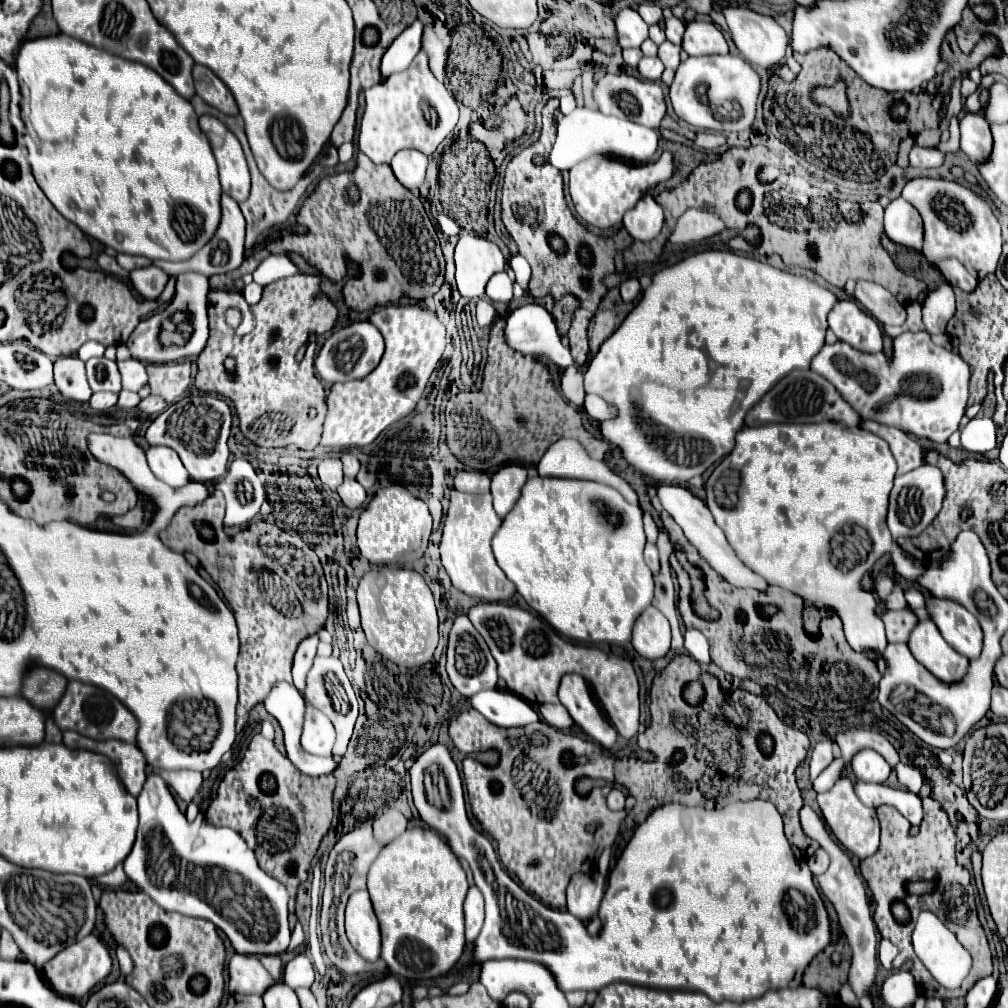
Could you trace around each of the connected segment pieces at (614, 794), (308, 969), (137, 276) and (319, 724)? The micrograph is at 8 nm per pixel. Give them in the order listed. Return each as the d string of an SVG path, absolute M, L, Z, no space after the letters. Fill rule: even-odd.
M614 787L614 789L610 791L610 795L608 795L608 807L610 807L612 811L620 811L620 809L624 809L624 801L626 801L626 793Z
M294 955L284 965L284 981L288 987L310 987L314 983L314 967L306 955Z
M146 265L132 271L132 285L144 299L158 299L166 283L168 275L156 265Z
M306 705L306 721L302 731L302 747L310 755L332 755L332 747L336 741L336 731L330 723L330 719L316 711L314 707Z

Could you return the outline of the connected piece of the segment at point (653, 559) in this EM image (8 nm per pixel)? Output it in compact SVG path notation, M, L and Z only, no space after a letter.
M648 543L646 551L644 551L644 557L646 557L648 567L654 571L654 575L658 575L660 573L660 561L658 561L658 549L656 549L656 545Z

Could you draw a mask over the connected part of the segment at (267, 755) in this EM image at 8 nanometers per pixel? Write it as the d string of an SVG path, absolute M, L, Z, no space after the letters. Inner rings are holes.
M258 733L254 735L244 759L226 773L218 795L206 811L206 819L210 823L226 825L238 831L256 853L258 865L286 885L290 893L290 913L294 913L298 885L306 881L310 861L316 855L322 837L330 829L334 785L334 775L308 777L298 771L272 741ZM262 775L272 775L276 779L276 791L264 793L260 789Z

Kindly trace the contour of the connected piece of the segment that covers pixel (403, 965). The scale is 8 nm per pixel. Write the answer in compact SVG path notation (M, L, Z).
M414 827L414 829L406 829L400 837L396 837L392 843L388 843L380 855L376 857L376 861L370 867L368 873L368 893L370 899L374 903L374 911L378 915L380 921L380 931L382 931L382 959L386 961L388 969L392 975L404 977L404 979L412 979L412 981L432 981L438 979L442 975L446 975L450 969L454 969L454 965L458 963L462 951L464 951L464 911L462 911L462 903L468 891L468 881L466 881L466 873L458 861L458 857L450 851L450 845L432 829L424 829L424 827Z

